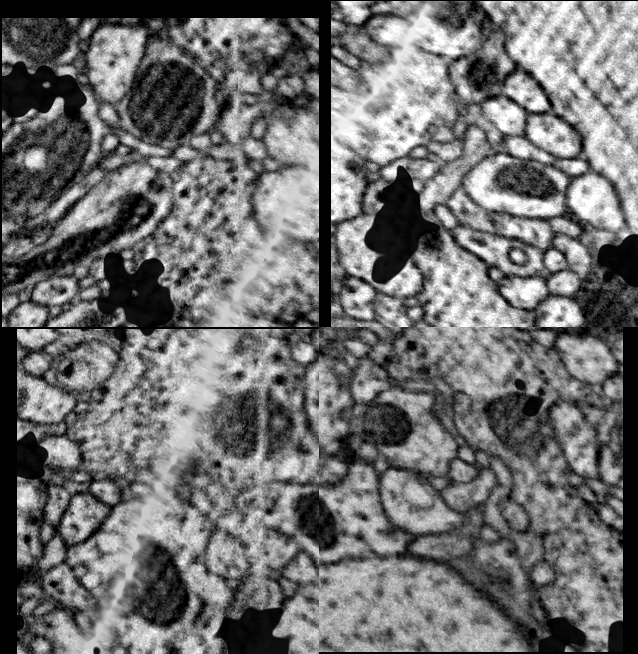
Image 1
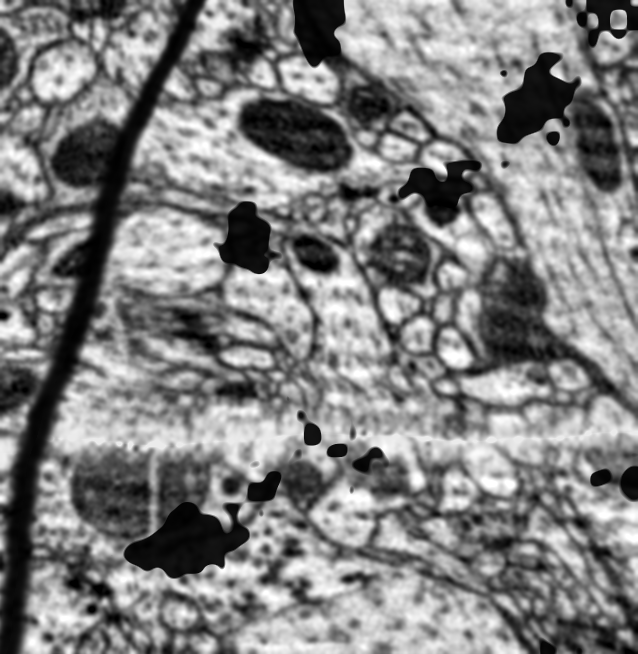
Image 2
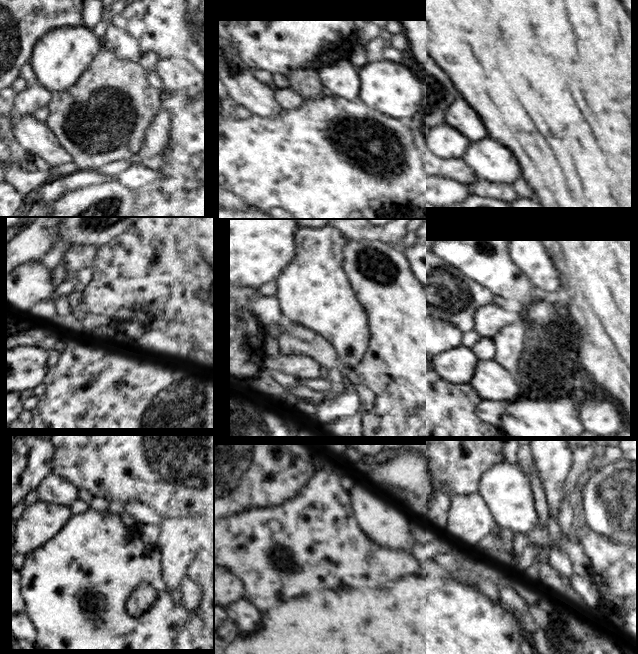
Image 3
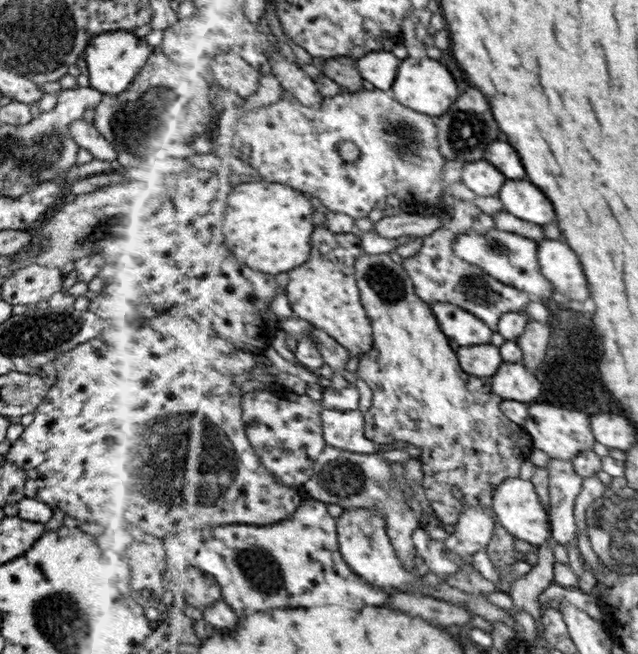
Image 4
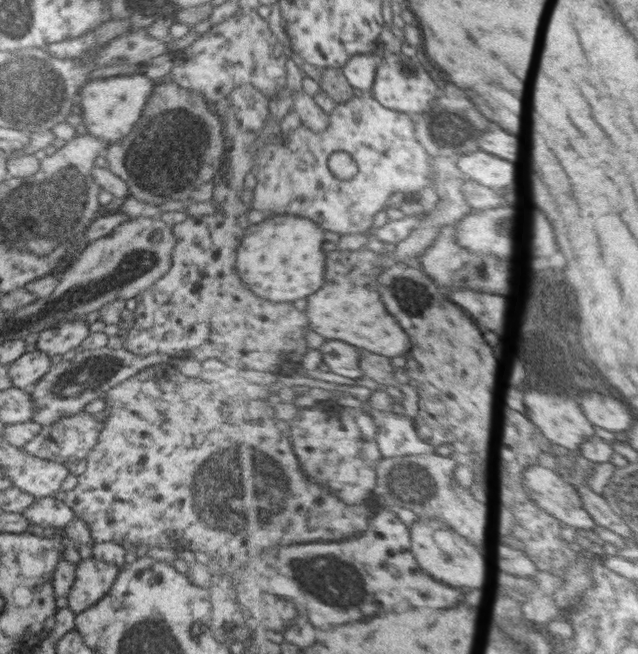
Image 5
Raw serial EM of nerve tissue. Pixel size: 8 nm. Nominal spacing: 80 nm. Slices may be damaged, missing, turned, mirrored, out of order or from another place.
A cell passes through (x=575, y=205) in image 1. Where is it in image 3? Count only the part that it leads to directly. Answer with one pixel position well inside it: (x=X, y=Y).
(x=530, y=255)

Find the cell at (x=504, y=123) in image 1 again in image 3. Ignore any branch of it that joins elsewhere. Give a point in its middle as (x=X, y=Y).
(x=449, y=143)

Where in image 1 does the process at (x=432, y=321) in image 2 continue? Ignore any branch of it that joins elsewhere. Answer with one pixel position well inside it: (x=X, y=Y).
(x=527, y=293)

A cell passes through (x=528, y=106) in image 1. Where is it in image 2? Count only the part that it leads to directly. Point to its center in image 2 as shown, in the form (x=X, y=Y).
(x=408, y=123)

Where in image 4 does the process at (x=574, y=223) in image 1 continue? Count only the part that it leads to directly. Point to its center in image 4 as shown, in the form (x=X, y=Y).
(x=440, y=276)

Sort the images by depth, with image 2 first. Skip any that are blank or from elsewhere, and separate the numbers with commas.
2, 3, 4, 5, 1

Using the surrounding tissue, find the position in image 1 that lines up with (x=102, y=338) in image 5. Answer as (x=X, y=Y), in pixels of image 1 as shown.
(x=99, y=289)

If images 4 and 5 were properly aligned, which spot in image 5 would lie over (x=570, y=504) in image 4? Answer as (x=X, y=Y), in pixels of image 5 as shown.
(x=596, y=486)

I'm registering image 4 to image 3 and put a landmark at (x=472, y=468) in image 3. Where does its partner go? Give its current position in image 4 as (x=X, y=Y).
(x=484, y=478)

